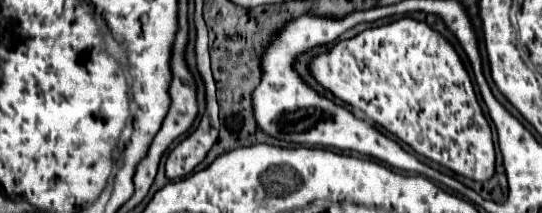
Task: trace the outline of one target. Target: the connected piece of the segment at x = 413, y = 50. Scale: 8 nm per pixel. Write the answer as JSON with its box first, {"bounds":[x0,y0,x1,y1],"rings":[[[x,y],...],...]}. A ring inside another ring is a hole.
{"bounds":[311,19,495,181],"rings":[[[399,19],[379,29],[367,29],[353,39],[339,41],[331,53],[319,55],[311,63],[315,79],[335,97],[353,107],[359,107],[373,123],[379,123],[389,133],[397,135],[419,155],[441,163],[443,167],[469,177],[473,181],[487,181],[495,171],[495,147],[489,123],[477,103],[471,79],[455,53],[453,45],[433,31],[427,23],[415,19]]]}

